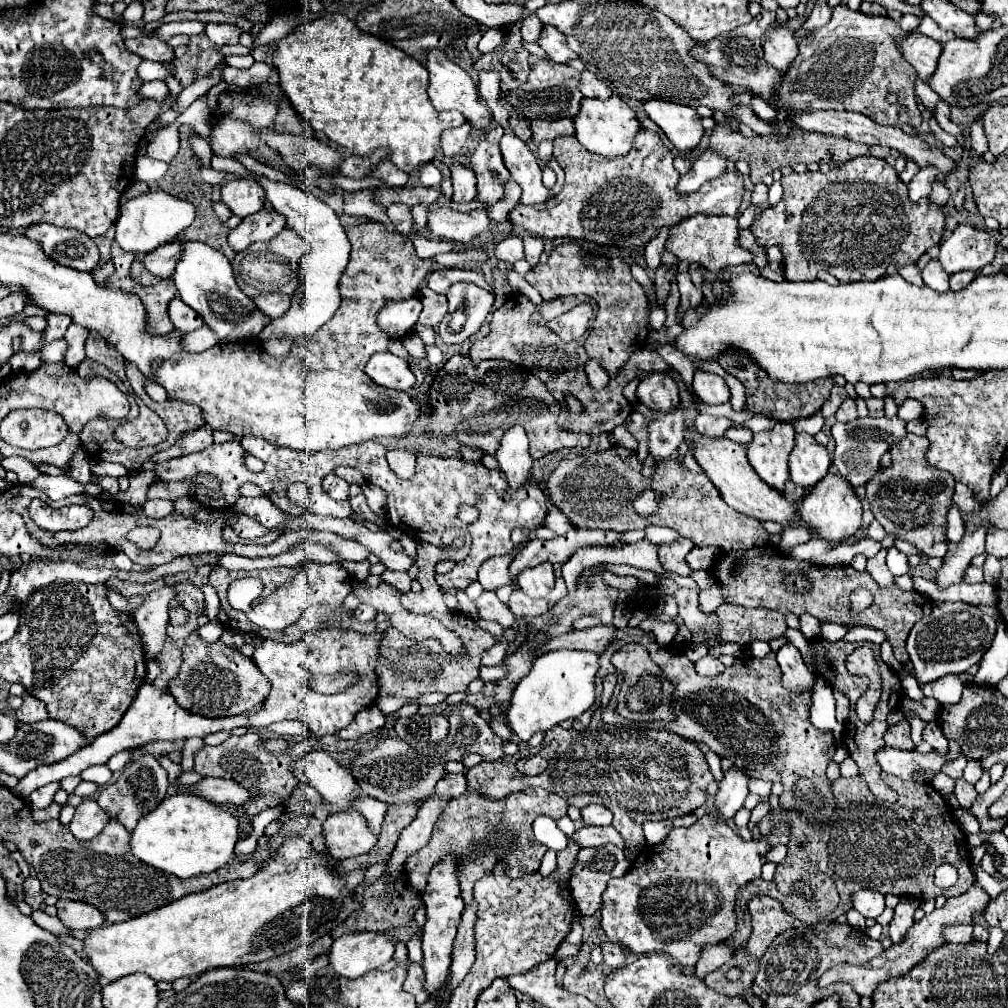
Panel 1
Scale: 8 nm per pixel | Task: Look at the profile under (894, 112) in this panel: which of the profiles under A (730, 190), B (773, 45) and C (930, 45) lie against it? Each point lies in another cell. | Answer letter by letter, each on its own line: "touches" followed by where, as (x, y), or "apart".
A: apart
B: touches (794, 59)
C: touches (904, 56)

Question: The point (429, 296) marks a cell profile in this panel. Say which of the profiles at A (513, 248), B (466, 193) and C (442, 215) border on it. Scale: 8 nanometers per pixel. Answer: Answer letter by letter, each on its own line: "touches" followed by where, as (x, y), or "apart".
A: apart
B: apart
C: apart

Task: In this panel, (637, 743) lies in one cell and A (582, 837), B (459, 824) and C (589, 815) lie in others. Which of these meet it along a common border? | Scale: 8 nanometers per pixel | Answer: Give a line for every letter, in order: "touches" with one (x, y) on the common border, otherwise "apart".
A: touches (621, 837)
B: touches (543, 789)
C: touches (604, 806)

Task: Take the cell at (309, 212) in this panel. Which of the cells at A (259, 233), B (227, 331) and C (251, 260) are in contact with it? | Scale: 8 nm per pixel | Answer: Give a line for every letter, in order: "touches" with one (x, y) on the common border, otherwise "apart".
A: touches (282, 214)
B: touches (261, 330)
C: touches (301, 256)

